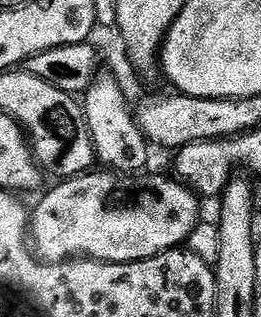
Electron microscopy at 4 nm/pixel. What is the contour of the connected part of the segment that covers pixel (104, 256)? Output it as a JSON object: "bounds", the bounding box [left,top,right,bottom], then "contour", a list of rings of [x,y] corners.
{"bounds":[28,171,200,265],"contour":[[[91,171],[80,177],[59,180],[55,189],[47,188],[41,194],[42,202],[32,209],[28,217],[28,241],[34,256],[43,263],[89,259],[123,265],[185,246],[194,228],[200,224],[198,194],[173,176],[146,176],[127,179],[109,171]]]}

